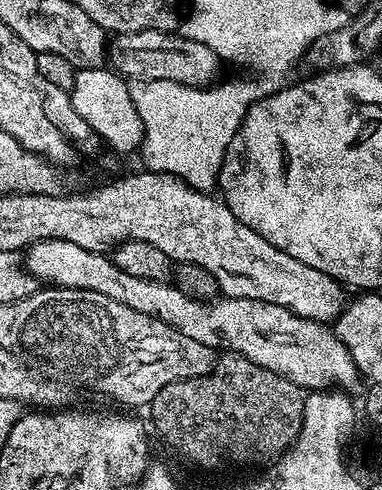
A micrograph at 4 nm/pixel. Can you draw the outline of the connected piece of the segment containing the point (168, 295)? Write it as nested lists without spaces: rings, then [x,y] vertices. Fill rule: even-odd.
[[[42,240],[41,242],[34,242],[31,246],[27,247],[26,255],[27,254],[28,262],[26,258],[26,269],[29,274],[33,274],[41,283],[51,284],[53,287],[63,288],[66,290],[89,290],[90,292],[98,292],[102,296],[110,296],[110,300],[118,300],[118,304],[129,306],[134,310],[134,312],[148,314],[152,318],[157,318],[167,324],[167,326],[172,326],[178,332],[182,332],[182,336],[190,336],[190,340],[198,340],[198,344],[206,344],[211,348],[211,350],[240,354],[246,360],[250,360],[259,366],[264,366],[270,372],[274,372],[278,376],[290,379],[292,383],[303,388],[305,391],[324,392],[329,388],[335,388],[340,392],[353,392],[352,390],[358,389],[360,382],[362,383],[361,372],[354,364],[354,360],[350,356],[350,352],[346,352],[346,344],[342,344],[342,340],[338,340],[335,329],[333,329],[331,325],[322,322],[315,322],[313,318],[303,318],[294,312],[290,312],[286,308],[282,308],[281,306],[271,306],[262,300],[246,300],[245,298],[230,298],[227,296],[217,297],[209,303],[190,300],[190,296],[182,296],[182,292],[178,292],[178,288],[168,282],[147,282],[146,280],[138,280],[138,276],[126,276],[126,272],[122,272],[122,268],[118,268],[113,264],[111,257],[109,257],[107,253],[99,254],[98,252],[90,252],[86,248],[78,248],[78,244],[70,244],[69,242],[63,242],[62,240]]]

